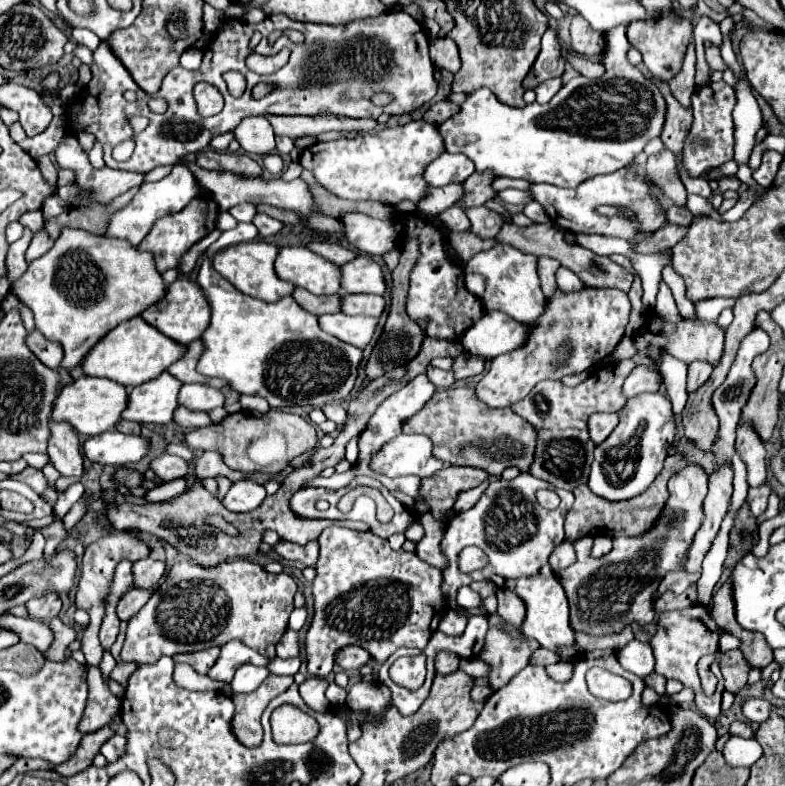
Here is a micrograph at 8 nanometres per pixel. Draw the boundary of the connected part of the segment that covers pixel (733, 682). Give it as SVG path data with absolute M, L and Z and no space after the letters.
M741 650L731 652L719 652L717 656L709 656L707 660L717 660L725 678L725 690L731 694L737 694L747 684L747 674L751 670L749 662L743 658Z

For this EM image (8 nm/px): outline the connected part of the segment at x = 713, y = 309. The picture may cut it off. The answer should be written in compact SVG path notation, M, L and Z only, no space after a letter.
M717 298L717 300L701 300L701 304L695 304L697 308L697 316L699 316L699 322L689 322L689 320L683 320L681 324L673 326L665 320L661 320L659 316L653 316L635 336L635 344L639 348L639 354L633 358L635 364L649 364L651 368L657 368L659 370L659 356L661 352L667 352L679 360L683 360L685 364L691 364L695 360L703 360L703 362L709 362L713 368L719 364L721 360L721 354L724 349L724 331L715 326L715 320L717 316L721 314L721 310L725 308L733 308L735 306L735 300L733 298Z

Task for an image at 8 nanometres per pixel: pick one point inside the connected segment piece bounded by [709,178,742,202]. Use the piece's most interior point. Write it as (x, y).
(726, 184)

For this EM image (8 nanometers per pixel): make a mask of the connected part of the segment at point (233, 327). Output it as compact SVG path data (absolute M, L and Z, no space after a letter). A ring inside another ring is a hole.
M237 224L233 230L223 232L203 254L203 264L197 282L211 302L211 324L203 332L205 352L197 370L205 376L225 378L239 394L259 394L271 408L311 406L321 408L333 402L345 402L359 374L363 350L329 336L319 326L319 318L303 310L293 296L279 302L263 302L239 292L229 280L213 272L211 258L219 248L255 240L255 224ZM317 342L329 346L315 346Z

